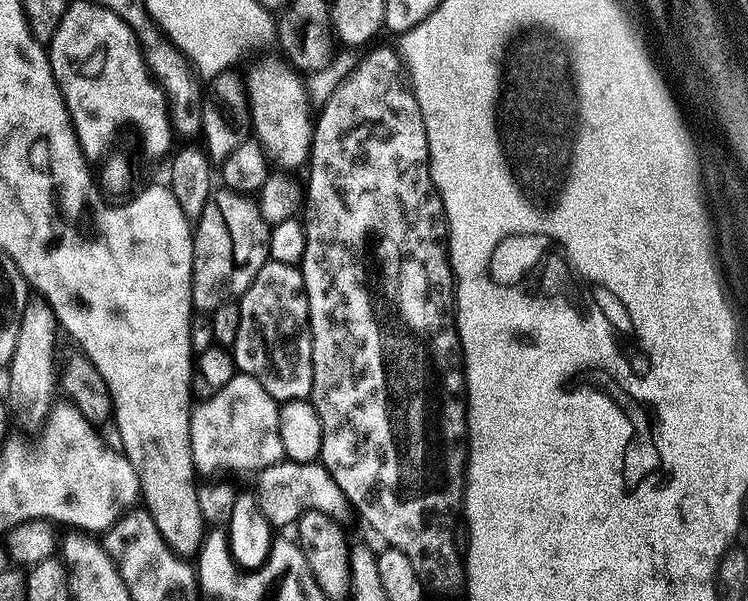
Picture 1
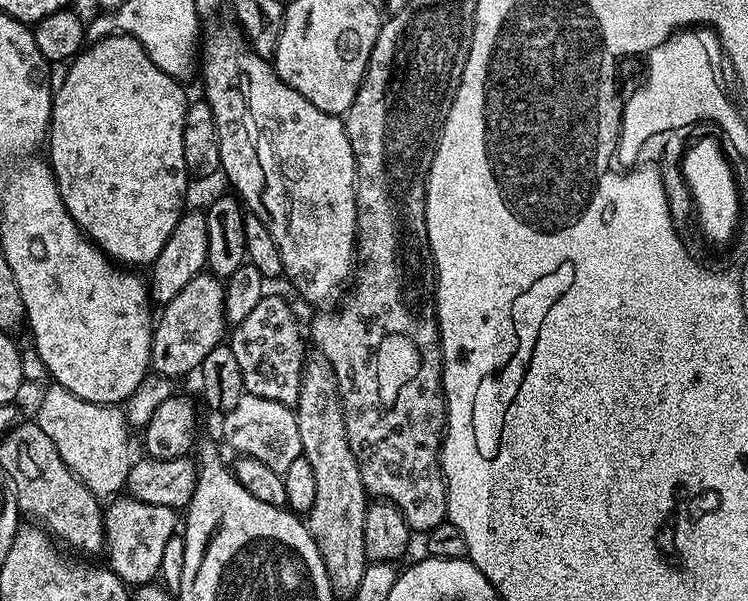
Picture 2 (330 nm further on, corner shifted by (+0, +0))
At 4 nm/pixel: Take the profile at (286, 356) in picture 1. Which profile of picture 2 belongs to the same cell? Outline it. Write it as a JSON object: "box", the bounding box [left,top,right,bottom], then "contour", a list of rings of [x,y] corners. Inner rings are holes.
{"box":[230,294,306,406],"contour":[[[265,294],[258,306],[254,306],[254,310],[250,310],[250,314],[246,314],[246,318],[242,318],[242,322],[231,329],[230,345],[238,358],[247,395],[295,406],[300,393],[300,375],[304,372],[306,353],[304,342],[300,338],[300,328],[296,325],[296,316],[282,297]]]}

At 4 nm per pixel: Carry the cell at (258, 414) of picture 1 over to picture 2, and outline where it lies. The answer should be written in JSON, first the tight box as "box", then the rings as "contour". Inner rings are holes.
{"box":[222,394,304,474],"contour":[[[245,394],[240,397],[234,410],[223,413],[222,420],[224,420],[224,440],[233,448],[233,453],[258,458],[258,462],[270,466],[270,470],[283,474],[286,470],[290,470],[294,458],[303,453],[304,447],[302,438],[298,435],[296,413],[282,402]]]}

